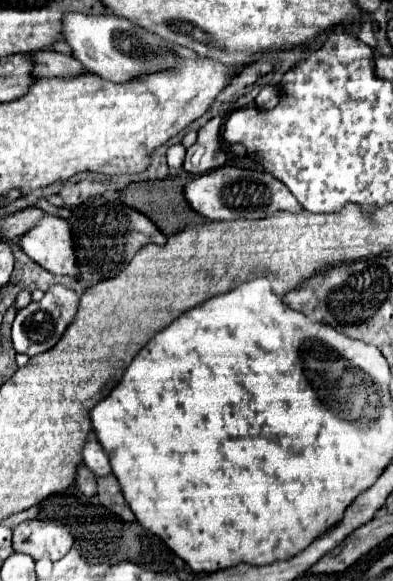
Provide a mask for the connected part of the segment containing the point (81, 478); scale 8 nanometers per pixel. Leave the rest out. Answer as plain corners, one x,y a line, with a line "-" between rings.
87,466
77,468
75,488
79,492
83,492
85,496
95,496
95,474
91,474
91,470
87,470

